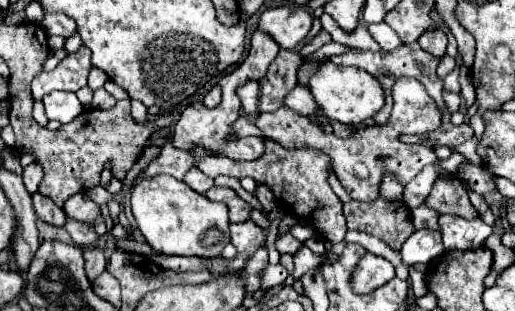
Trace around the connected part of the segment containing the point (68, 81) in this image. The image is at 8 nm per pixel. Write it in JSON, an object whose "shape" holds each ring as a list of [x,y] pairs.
{"shape":[[[80,46],[78,52],[68,54],[54,70],[38,73],[31,82],[33,99],[41,100],[43,96],[52,90],[66,90],[66,92],[78,92],[86,86],[88,72],[90,72],[90,50],[86,46]]]}

